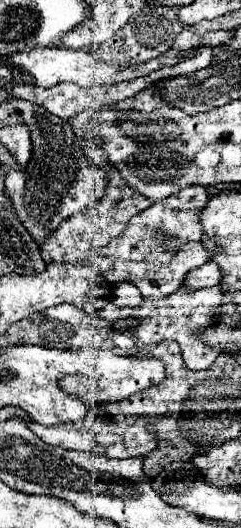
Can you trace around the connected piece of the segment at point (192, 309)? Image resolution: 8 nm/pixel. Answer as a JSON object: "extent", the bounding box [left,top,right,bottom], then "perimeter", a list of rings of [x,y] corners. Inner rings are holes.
{"extent":[99,287,223,369],"perimeter":[[[181,287],[179,291],[175,291],[163,299],[145,299],[143,305],[139,305],[139,307],[115,307],[113,303],[109,303],[105,309],[99,311],[99,317],[103,317],[109,323],[117,323],[121,319],[137,319],[139,323],[129,329],[141,343],[157,345],[161,341],[173,339],[179,343],[185,365],[189,369],[205,369],[217,359],[219,351],[205,347],[205,343],[201,343],[199,335],[203,329],[207,329],[215,321],[215,317],[211,313],[215,311],[215,307],[221,305],[221,299],[223,299],[223,293],[219,287],[201,289],[201,291],[193,291],[193,293]]]}

